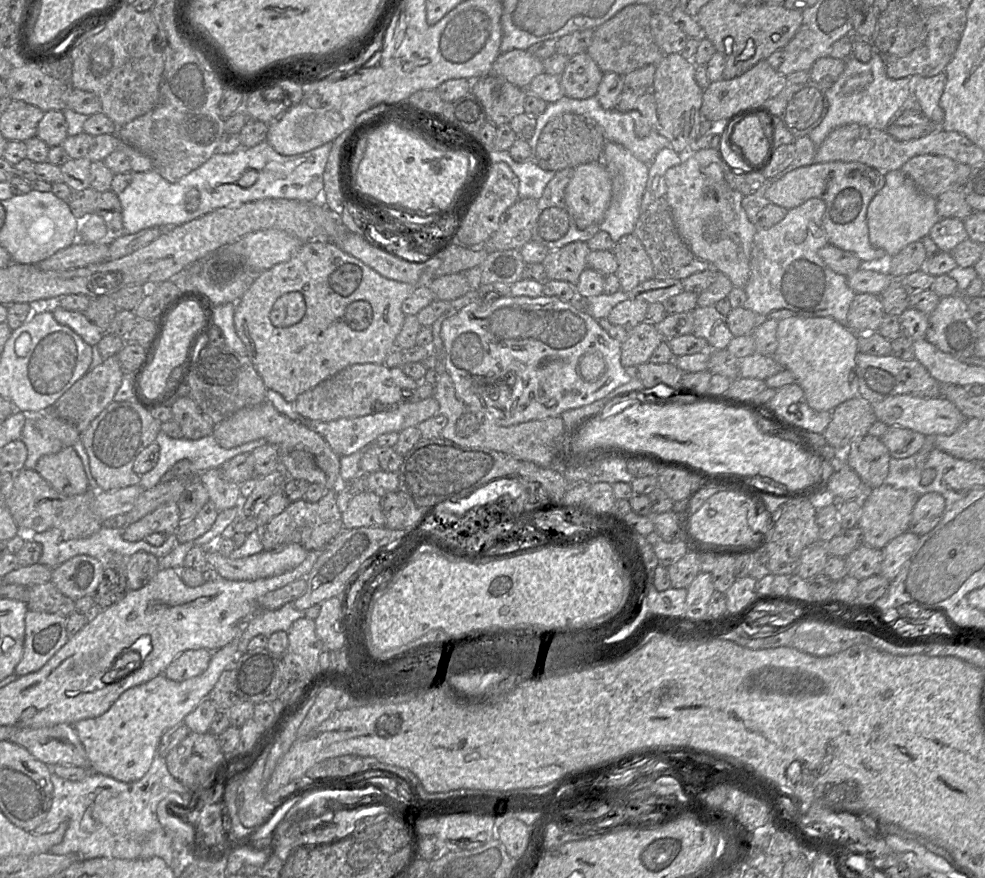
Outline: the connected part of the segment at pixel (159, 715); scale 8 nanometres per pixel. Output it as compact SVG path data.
M239 635L212 653L207 669L200 675L181 682L159 675L125 691L103 715L75 723L73 727L90 761L91 772L125 783L140 780L151 767L163 734L182 723L208 697L221 673L237 660L238 655Z

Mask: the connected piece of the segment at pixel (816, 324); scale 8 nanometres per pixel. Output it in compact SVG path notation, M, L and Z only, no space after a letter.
M792 316L777 320L778 346L773 357L783 369L793 373L812 409L832 412L839 404L858 395L858 334L830 317Z

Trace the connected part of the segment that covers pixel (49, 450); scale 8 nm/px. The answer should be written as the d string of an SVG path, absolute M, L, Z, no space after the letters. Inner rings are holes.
M28 415L20 439L27 448L27 458L24 463L24 468L27 469L34 469L42 456L57 453L64 447L59 440L42 436Z

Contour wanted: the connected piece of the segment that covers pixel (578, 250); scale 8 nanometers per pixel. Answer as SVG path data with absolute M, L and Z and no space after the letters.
M582 241L551 249L542 262L546 271L546 280L566 281L576 289L580 274L588 267L589 251L587 243Z

